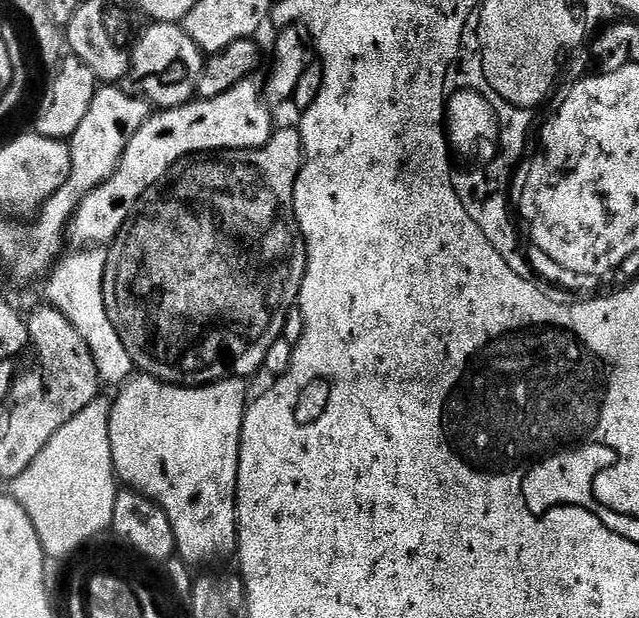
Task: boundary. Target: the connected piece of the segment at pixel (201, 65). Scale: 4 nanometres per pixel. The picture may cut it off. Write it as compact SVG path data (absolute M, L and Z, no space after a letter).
M154 22L153 27L149 27L141 35L141 40L134 46L131 51L131 62L129 65L128 82L133 82L132 90L140 93L148 99L150 104L157 109L168 109L170 107L182 107L185 103L190 102L197 95L197 86L199 77L205 68L206 56L201 48L187 37L184 26L176 23L159 23Z

